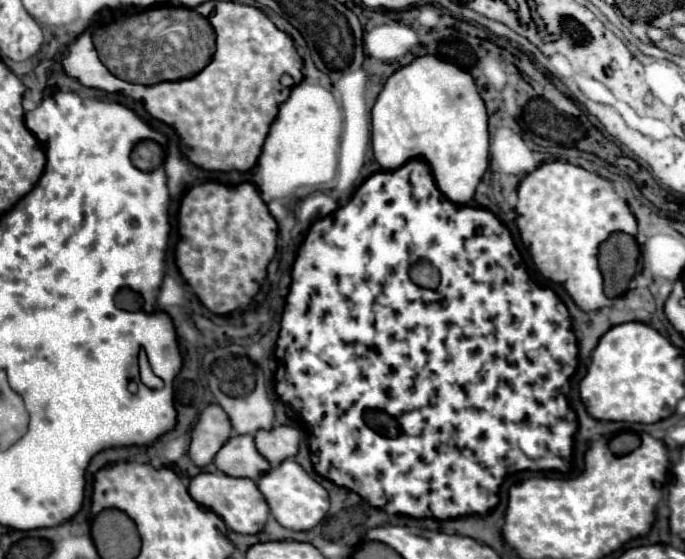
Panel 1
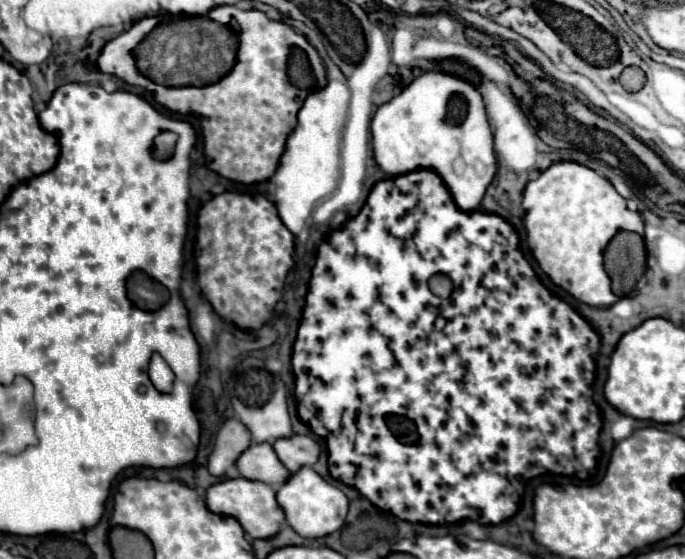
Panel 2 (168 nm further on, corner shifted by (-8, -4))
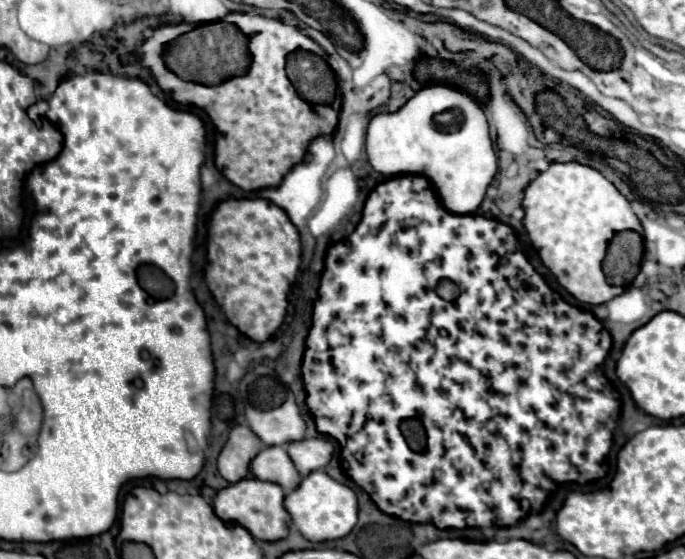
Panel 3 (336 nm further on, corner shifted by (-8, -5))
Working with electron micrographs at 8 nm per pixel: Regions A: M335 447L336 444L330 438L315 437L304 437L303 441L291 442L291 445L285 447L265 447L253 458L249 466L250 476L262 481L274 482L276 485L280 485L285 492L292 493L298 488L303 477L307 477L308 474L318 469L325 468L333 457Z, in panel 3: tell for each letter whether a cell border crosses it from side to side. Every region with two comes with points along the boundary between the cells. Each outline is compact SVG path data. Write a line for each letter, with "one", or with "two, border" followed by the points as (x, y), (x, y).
A: two, border (286, 446), (287, 456), (303, 476)

